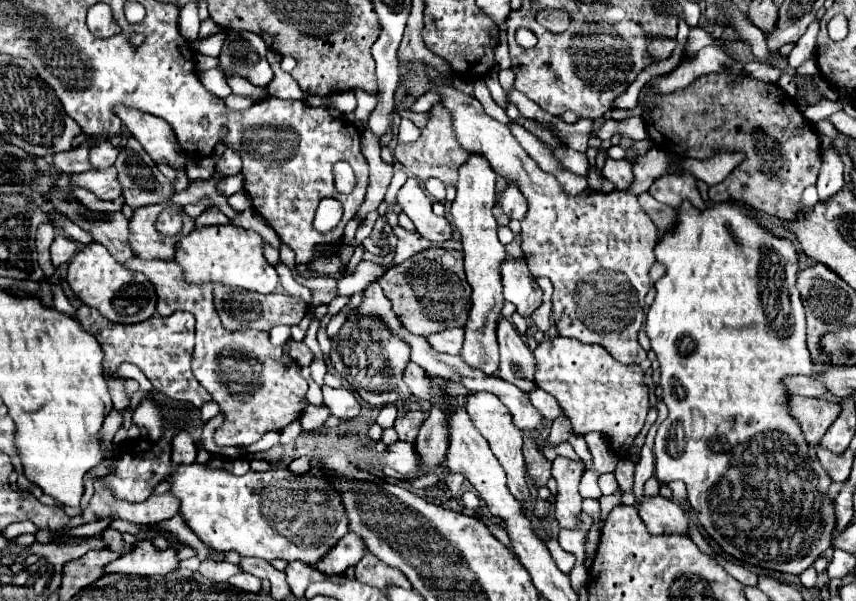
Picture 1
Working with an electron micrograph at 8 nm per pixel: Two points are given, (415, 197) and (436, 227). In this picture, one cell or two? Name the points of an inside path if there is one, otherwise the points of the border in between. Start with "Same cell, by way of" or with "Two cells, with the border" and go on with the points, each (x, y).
Same cell, by way of (422, 212)

